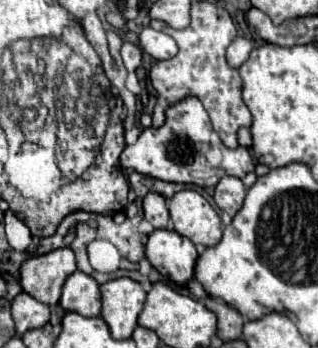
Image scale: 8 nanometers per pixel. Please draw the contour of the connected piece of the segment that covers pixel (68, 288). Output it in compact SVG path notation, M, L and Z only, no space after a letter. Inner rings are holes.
M81 271L71 273L63 285L59 305L65 311L81 313L83 317L99 317L101 315L101 295L99 295L97 281Z

